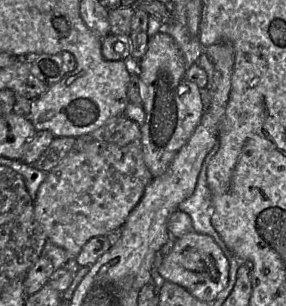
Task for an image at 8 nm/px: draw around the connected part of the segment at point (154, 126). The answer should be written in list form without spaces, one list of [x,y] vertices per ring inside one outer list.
[[[159,31],[148,38],[147,51],[136,65],[143,88],[145,120],[140,127],[143,158],[152,177],[162,175],[199,124],[203,105],[200,88],[186,78],[184,57],[174,39]]]

